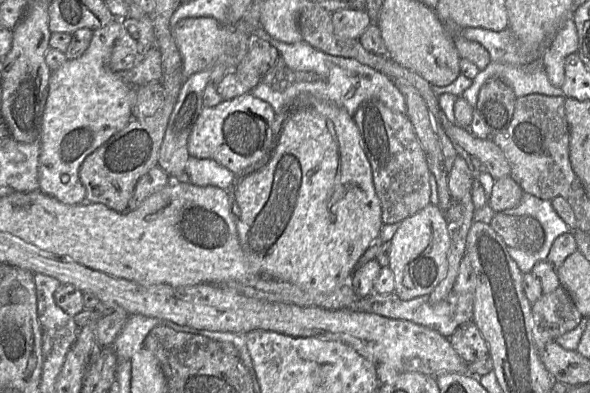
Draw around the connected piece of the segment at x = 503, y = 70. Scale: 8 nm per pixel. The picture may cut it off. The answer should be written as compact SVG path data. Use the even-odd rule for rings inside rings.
M539 59L527 65L491 61L485 69L472 79L471 86L463 92L461 97L475 108L480 88L493 77L506 79L517 98L534 93L548 96L564 96L561 87L551 84L541 59Z

